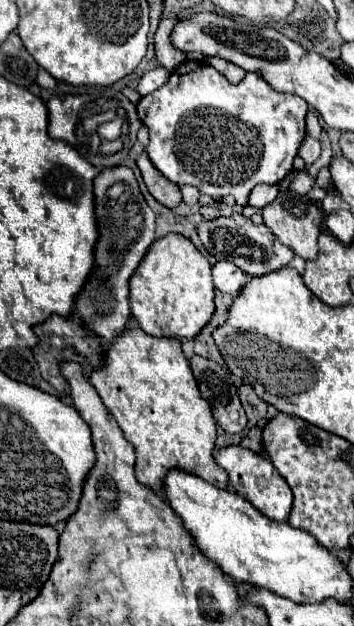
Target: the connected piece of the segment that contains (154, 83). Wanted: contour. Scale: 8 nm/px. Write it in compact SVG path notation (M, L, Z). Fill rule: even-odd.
M156 67L156 69L152 69L152 71L148 71L148 73L142 75L136 91L140 93L140 97L150 95L152 91L160 89L168 81L168 77L170 77L170 71L164 71L162 67Z

